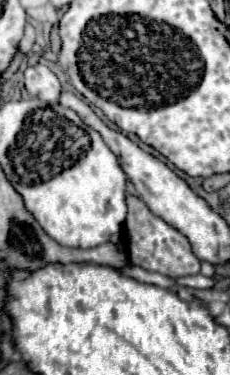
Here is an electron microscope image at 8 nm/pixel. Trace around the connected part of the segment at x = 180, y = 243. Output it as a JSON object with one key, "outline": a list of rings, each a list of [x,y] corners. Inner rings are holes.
{"outline":[[[128,195],[128,219],[124,225],[124,233],[128,237],[126,249],[132,265],[140,265],[146,271],[156,271],[172,279],[200,273],[200,261],[192,253],[188,239],[178,229],[170,227],[166,221],[152,215],[150,209],[138,197]]]}

